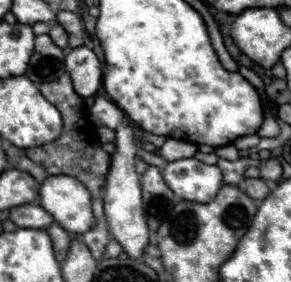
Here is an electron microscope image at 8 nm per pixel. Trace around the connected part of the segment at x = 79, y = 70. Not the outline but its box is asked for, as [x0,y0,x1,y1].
[66,46,102,98]

